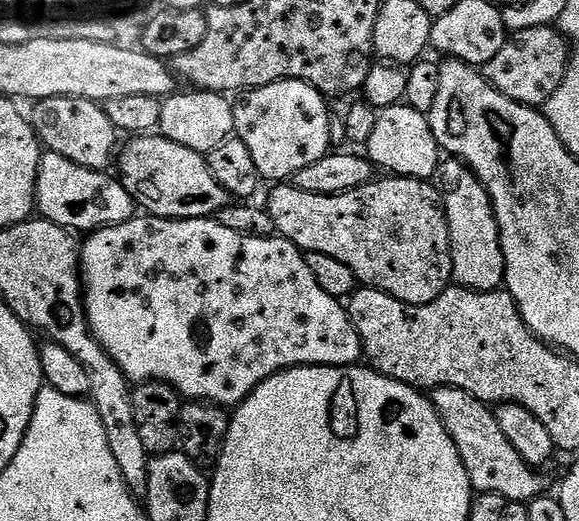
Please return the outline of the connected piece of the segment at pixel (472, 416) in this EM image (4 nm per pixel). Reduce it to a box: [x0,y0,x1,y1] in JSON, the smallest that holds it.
[430,386,545,504]

